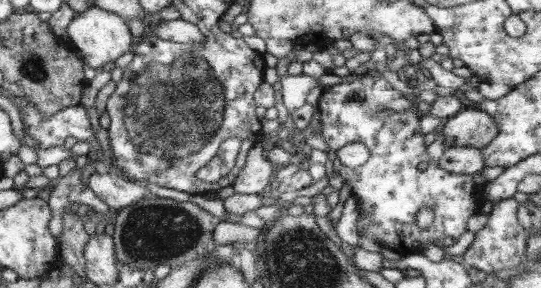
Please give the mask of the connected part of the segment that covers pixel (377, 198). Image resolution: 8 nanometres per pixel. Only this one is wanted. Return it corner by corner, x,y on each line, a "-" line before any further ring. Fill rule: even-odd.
361,75
361,78
356,78
352,82
340,82
326,87
316,104
320,112
320,138
324,139
325,145
328,145
332,152
343,148
346,144
354,143
364,144
370,152
369,160
359,168
349,168
333,157
334,171
352,187
352,196
358,203
359,218
356,222
358,233
367,236
381,247
396,250
403,256
420,253
420,244
441,242
446,236
458,241
461,234
469,229
469,220
476,215
480,204
478,196
474,194
472,175
450,173
442,169
437,164
438,161
430,158
427,149
424,148
424,134
420,132
418,116
414,112
408,112
410,104
382,75
-
422,208
430,208
434,214
434,221
424,229
416,225
416,214

